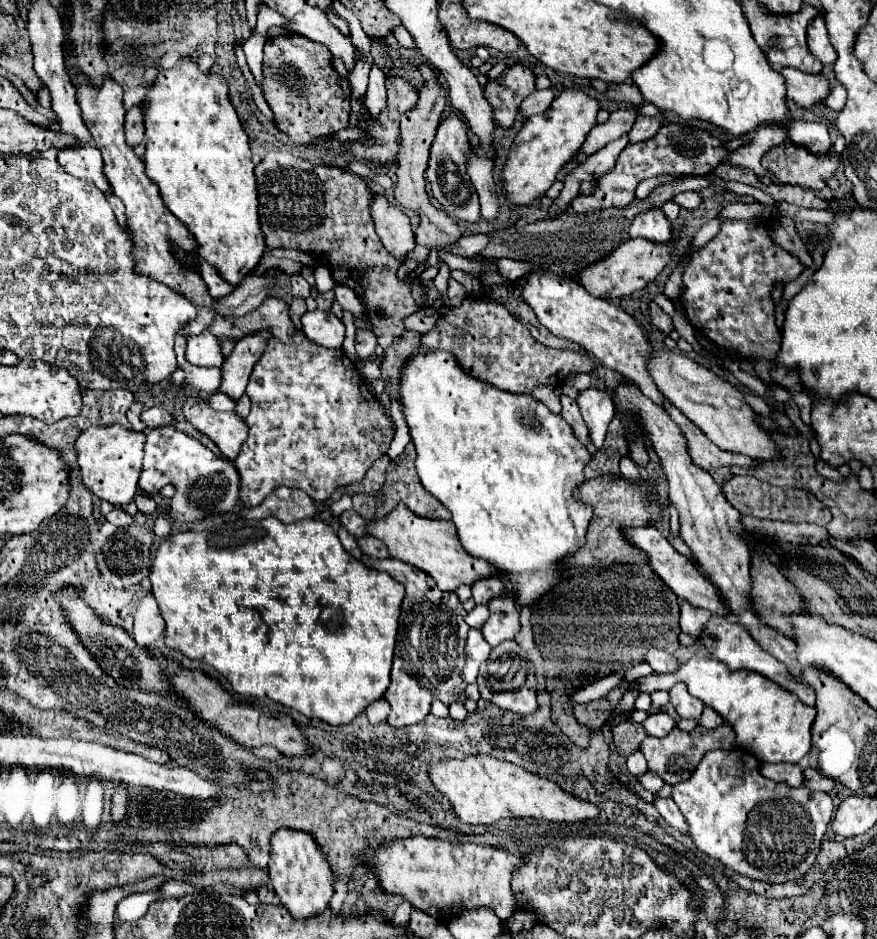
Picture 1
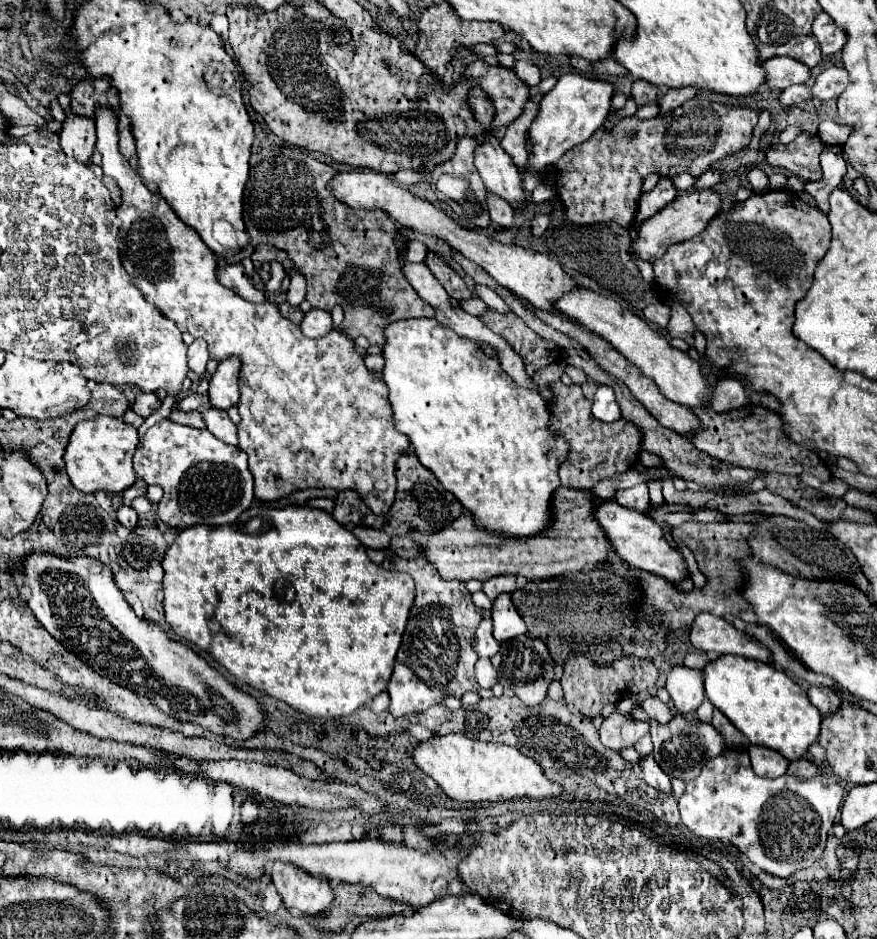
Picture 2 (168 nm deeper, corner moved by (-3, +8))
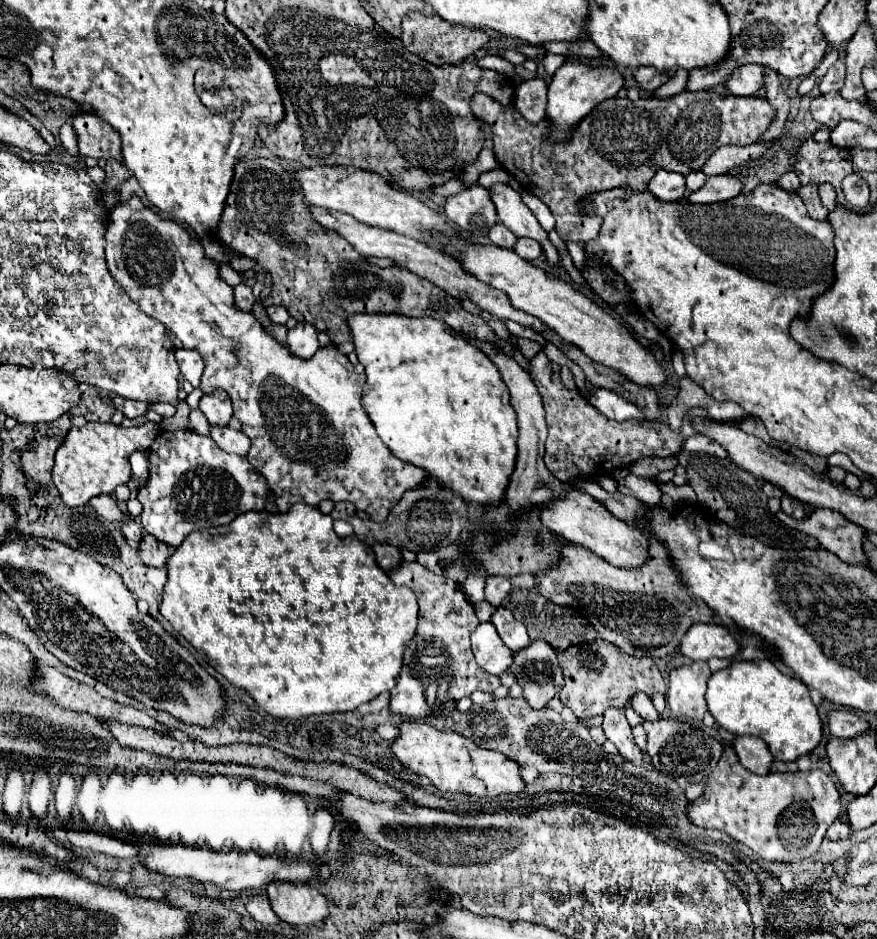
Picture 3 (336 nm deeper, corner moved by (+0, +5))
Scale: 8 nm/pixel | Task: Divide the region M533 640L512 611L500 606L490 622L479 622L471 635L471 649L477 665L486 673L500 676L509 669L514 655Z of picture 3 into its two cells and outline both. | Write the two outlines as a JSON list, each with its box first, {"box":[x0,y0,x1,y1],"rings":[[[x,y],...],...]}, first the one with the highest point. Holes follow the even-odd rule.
[{"box":[490,606,533,653],"rings":[[[500,606],[490,618],[505,647],[516,653],[528,647],[533,640],[528,636],[525,625],[514,618],[512,611]]]},{"box":[471,622,513,676],"rings":[[[479,622],[471,635],[471,649],[477,665],[486,673],[500,676],[513,662],[513,651],[505,647],[491,622]]]}]

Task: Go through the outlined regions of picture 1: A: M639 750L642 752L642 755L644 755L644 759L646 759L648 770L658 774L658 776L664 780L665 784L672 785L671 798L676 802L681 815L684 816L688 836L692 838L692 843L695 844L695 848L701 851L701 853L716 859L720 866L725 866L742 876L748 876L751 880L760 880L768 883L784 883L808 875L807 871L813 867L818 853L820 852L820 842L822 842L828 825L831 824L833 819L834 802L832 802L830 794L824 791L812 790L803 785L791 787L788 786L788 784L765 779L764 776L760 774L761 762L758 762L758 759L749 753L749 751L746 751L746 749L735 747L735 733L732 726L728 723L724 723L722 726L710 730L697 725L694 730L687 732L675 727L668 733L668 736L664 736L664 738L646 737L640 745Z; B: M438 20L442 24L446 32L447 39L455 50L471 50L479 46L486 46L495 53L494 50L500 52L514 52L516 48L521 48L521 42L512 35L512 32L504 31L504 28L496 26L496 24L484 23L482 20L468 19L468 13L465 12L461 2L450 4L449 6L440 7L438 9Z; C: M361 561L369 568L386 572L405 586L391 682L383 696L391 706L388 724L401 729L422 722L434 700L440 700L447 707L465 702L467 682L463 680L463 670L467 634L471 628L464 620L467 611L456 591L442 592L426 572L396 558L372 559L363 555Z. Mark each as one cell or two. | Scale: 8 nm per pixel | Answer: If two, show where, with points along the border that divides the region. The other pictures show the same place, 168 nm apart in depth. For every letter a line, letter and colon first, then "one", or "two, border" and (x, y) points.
A: two, border (734, 747), (726, 750), (710, 750), (698, 762), (695, 770), (686, 779), (672, 785)
B: one
C: one

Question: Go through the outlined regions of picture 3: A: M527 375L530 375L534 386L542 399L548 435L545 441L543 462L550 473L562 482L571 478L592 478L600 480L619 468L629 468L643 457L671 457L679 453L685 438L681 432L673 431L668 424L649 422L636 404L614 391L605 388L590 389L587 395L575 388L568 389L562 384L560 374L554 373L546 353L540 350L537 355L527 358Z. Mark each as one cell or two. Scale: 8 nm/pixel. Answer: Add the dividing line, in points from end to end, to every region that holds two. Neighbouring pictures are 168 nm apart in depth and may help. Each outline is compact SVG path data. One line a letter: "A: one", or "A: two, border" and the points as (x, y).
A: two, border (587, 394), (588, 401), (607, 418), (618, 422), (634, 420), (640, 423), (647, 421)

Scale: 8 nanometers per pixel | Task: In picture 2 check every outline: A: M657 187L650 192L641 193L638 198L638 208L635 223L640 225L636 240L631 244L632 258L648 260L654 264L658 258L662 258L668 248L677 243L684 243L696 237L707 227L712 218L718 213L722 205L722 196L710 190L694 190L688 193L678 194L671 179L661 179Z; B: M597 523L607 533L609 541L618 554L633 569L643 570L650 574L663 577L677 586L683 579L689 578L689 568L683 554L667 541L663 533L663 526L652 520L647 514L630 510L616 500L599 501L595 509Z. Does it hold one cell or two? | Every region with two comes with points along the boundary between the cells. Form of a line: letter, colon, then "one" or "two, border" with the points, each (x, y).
A: two, border (678, 195), (659, 210), (640, 225)
B: one

